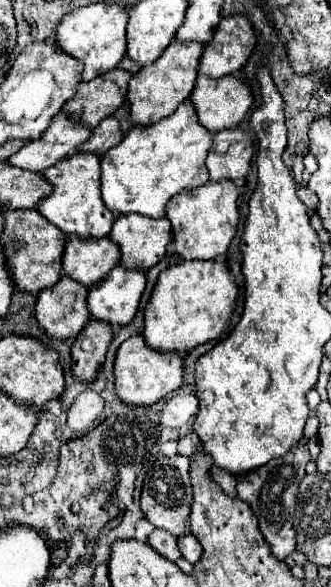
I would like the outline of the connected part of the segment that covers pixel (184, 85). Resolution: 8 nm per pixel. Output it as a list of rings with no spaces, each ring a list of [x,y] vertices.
[[[173,39],[173,45],[169,45],[169,49],[165,49],[165,53],[153,65],[145,65],[139,73],[135,73],[129,81],[129,93],[127,93],[131,109],[129,119],[137,125],[151,125],[163,117],[169,117],[179,103],[187,101],[189,93],[195,87],[197,67],[203,49],[205,49],[203,43],[181,43]]]

